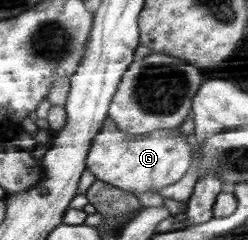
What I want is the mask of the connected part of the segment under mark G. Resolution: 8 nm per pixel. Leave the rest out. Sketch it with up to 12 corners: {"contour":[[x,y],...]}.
{"contour":[[107,114],[86,166],[129,194],[158,193],[191,168],[175,129],[141,136]]}

